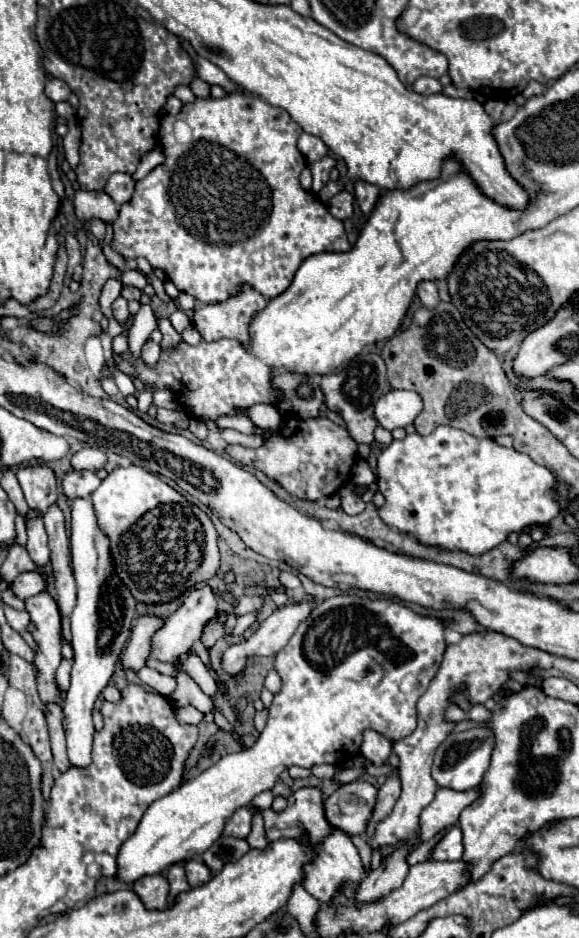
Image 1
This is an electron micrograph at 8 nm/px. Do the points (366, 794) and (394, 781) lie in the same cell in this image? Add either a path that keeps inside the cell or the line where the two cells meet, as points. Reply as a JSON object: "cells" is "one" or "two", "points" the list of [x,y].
{"cells":"two","points":[[371,823],[372,816],[375,813],[378,789]]}

